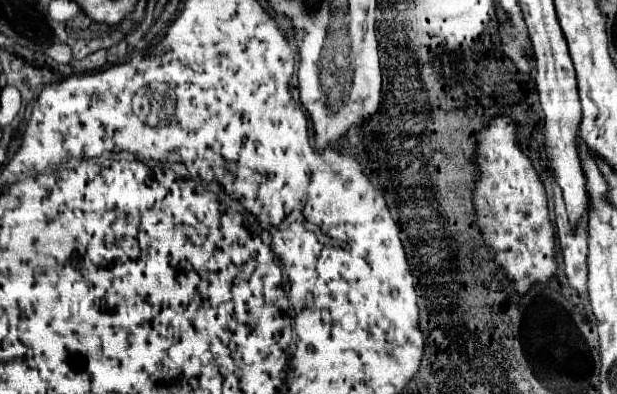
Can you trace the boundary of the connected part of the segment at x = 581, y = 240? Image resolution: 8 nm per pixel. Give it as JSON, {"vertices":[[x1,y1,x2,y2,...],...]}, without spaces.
{"vertices":[[554,183,554,211,556,211,556,229,560,239,560,249,564,255,564,271,572,289,580,295,588,293,588,269,586,269,586,255,588,255,588,233,586,227,578,227,572,231,566,217,566,207,562,201,560,187]]}

